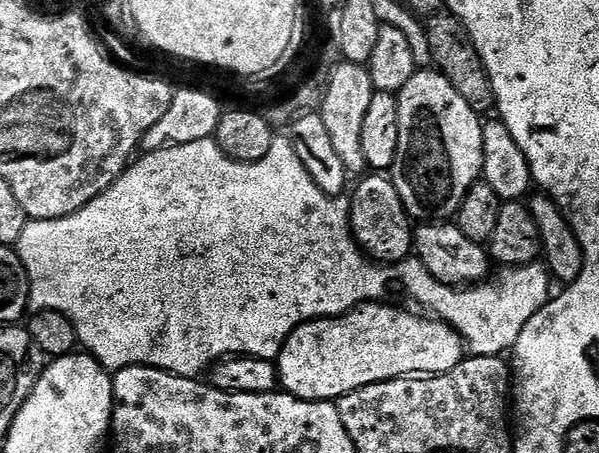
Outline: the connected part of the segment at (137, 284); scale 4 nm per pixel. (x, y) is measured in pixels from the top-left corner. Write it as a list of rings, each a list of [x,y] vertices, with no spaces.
[[[287,135],[276,136],[275,142],[269,147],[269,155],[265,155],[265,159],[260,161],[235,161],[223,154],[223,148],[214,139],[171,145],[168,149],[143,153],[138,159],[132,160],[127,170],[104,193],[97,195],[97,199],[93,199],[85,207],[81,207],[81,211],[61,219],[28,220],[25,231],[21,231],[17,252],[31,284],[30,308],[35,311],[40,309],[61,311],[61,315],[65,315],[75,324],[79,345],[109,371],[118,371],[134,365],[148,365],[178,377],[196,379],[202,378],[213,363],[222,361],[228,355],[275,361],[285,339],[299,325],[306,321],[315,321],[318,317],[341,317],[350,309],[356,309],[357,306],[365,305],[369,301],[386,302],[394,298],[391,297],[394,293],[408,293],[417,304],[427,308],[424,310],[430,316],[452,325],[462,337],[464,346],[474,356],[497,357],[506,354],[515,346],[517,335],[525,331],[525,323],[529,323],[529,319],[533,319],[533,315],[541,311],[541,307],[547,304],[553,293],[552,278],[546,268],[539,263],[504,268],[503,274],[499,278],[496,276],[490,283],[456,287],[442,285],[437,279],[433,279],[433,275],[425,271],[425,267],[418,259],[399,261],[396,265],[372,261],[351,236],[351,207],[348,198],[325,195],[325,191],[321,191],[317,183],[309,179],[309,171],[305,171],[305,163],[297,159],[297,151],[293,151],[293,143]]]

